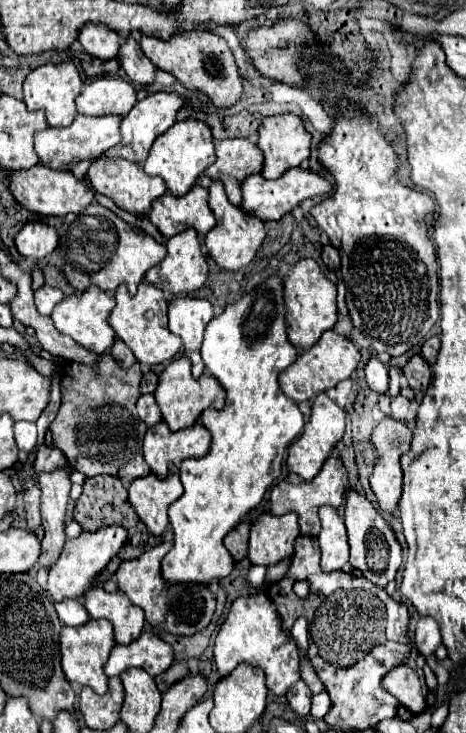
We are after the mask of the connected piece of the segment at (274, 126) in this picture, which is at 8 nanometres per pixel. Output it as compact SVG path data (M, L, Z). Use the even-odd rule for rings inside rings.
M295 114L269 116L259 126L259 150L263 152L263 178L279 178L287 168L309 158L311 134Z

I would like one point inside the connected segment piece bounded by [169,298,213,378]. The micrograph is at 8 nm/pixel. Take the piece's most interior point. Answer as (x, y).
(188, 317)

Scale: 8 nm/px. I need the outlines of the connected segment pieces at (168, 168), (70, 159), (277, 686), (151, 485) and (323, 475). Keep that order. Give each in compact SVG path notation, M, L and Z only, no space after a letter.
M181 120L175 122L171 130L161 134L161 138L157 138L157 142L151 146L149 158L143 164L143 172L147 172L149 176L163 178L167 190L173 196L183 196L185 192L191 190L201 172L209 168L213 162L215 162L215 146L209 126L201 120Z
M77 116L67 128L45 128L35 134L35 152L39 162L53 170L71 170L81 160L97 160L105 150L121 142L119 136L121 116Z
M267 594L239 596L227 614L227 620L221 624L221 630L215 638L213 660L219 672L219 678L225 678L239 664L251 664L267 674L267 688L275 696L285 696L287 690L301 678L299 674L299 650L295 640L291 640L281 630L281 618L277 608L267 598Z
M177 472L169 474L165 480L159 480L155 474L149 474L149 476L143 476L143 478L133 480L129 484L127 492L129 492L129 504L135 508L137 516L141 518L141 522L147 526L147 530L151 534L159 536L165 530L167 522L169 522L167 520L167 508L183 494L183 486L179 482L179 474Z
M329 456L323 464L323 468L319 470L319 474L313 480L303 480L297 474L289 474L285 480L281 480L269 496L269 512L273 516L281 516L287 512L295 512L299 516L299 526L301 526L301 534L303 536L317 536L321 530L321 522L317 516L317 510L321 506L331 506L331 508L339 508L343 504L343 496L345 496L345 488L347 488L347 470L341 462L339 456Z

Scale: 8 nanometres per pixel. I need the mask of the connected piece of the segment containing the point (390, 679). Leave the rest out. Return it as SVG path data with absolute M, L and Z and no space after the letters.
M397 666L395 670L391 670L383 678L383 686L413 714L421 714L427 710L427 700L421 692L417 672L411 670L409 666Z

